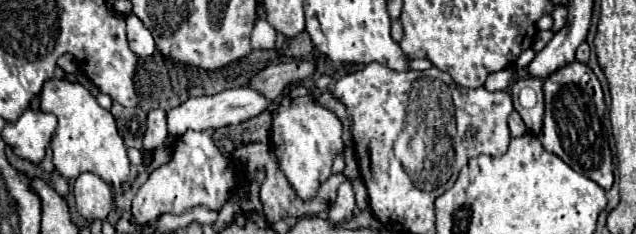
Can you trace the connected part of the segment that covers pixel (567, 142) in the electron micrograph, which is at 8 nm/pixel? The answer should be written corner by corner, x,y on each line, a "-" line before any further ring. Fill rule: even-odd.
569,62
543,80
545,120
539,140
543,148
559,156
575,172
595,180
603,190
613,184
613,158
609,150
609,118
605,116
603,90
587,64

